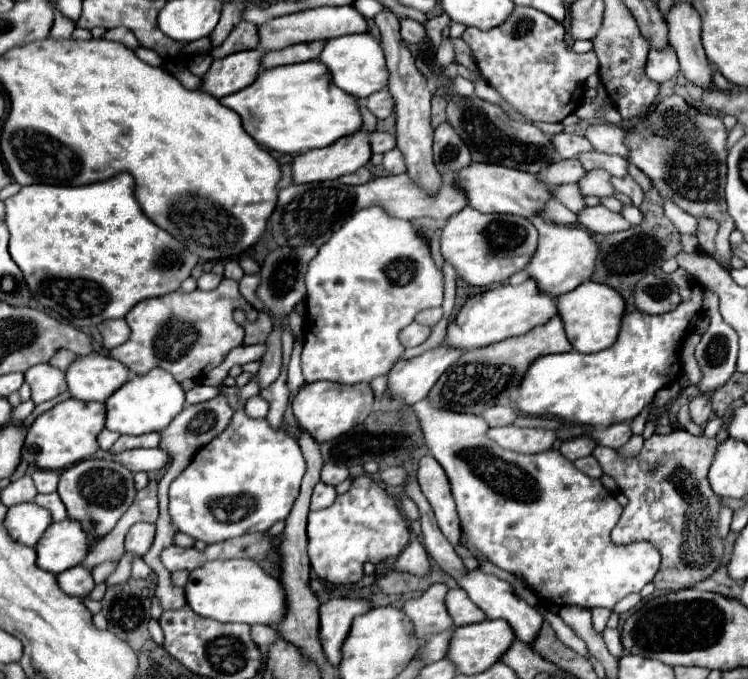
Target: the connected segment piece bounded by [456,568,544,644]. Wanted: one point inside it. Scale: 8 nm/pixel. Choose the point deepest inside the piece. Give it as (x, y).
(496, 597)

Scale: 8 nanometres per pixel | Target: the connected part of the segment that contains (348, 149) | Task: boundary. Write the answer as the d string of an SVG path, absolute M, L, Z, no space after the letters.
M360 130L360 134L340 138L340 142L334 142L328 148L298 154L292 160L292 184L336 180L356 172L372 156L368 136L370 132Z

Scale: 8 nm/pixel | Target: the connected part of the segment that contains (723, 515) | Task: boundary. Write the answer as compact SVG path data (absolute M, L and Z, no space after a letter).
M722 508L718 514L718 538L726 540L726 534L730 532L730 520L732 520L732 510Z

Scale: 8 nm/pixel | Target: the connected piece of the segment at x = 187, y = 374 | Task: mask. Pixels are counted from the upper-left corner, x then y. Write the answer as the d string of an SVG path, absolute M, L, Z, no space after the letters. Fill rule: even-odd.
M228 278L210 292L198 288L194 292L176 290L158 298L142 300L126 314L126 322L132 328L128 342L112 348L110 356L124 362L128 370L138 374L148 374L152 368L162 368L170 372L178 382L200 378L202 372L206 374L216 368L232 348L244 342L244 328L238 326L232 318L232 312L236 308L244 310L250 322L256 322L258 310L254 310L242 298L242 294L238 292L238 282ZM182 324L192 324L198 336L182 334Z

